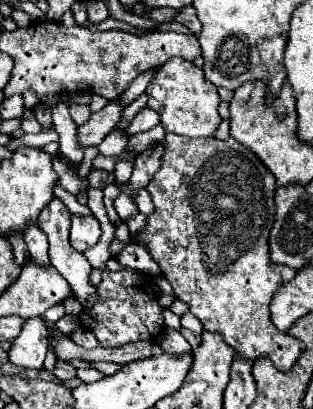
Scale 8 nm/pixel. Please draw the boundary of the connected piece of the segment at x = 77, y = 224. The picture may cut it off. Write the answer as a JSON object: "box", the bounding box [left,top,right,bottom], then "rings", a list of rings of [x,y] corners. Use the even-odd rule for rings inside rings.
{"box":[70,215,100,251],"rings":[[[72,215],[72,229],[70,229],[70,245],[76,251],[84,251],[96,245],[100,239],[100,223],[94,215]]]}

